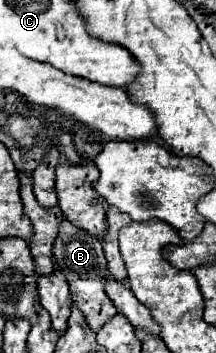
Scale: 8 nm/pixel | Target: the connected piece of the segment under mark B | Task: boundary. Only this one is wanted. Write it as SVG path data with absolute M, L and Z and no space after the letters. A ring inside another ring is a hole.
M63 219L59 225L59 233L55 237L55 243L53 243L53 259L55 259L55 265L59 267L59 271L67 277L71 297L77 303L77 307L81 309L81 313L85 315L89 327L93 331L99 331L117 313L117 309L113 307L111 299L105 293L107 261L103 255L101 241L97 237L89 235L87 231L75 227L71 221Z

